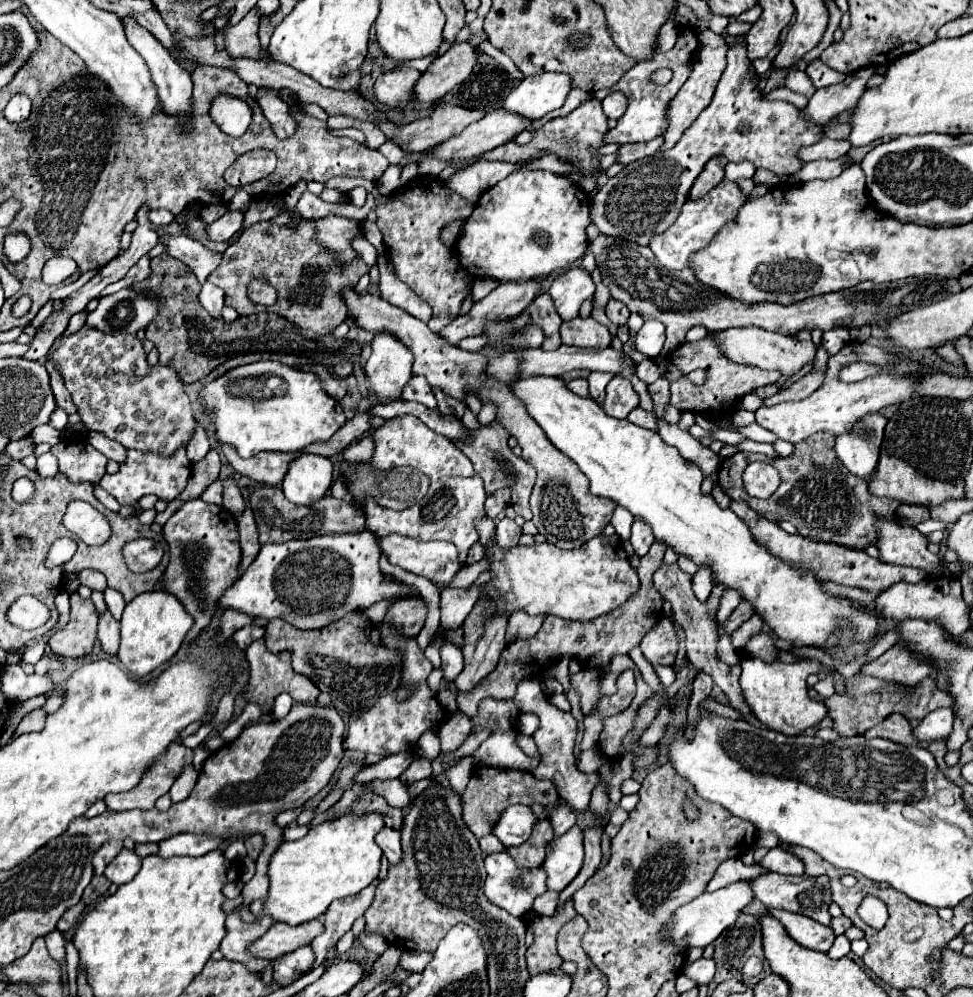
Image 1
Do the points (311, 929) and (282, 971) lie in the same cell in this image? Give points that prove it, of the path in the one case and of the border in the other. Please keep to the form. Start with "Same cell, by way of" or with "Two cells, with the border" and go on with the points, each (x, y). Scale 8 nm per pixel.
Two cells, with the border (272, 960), (278, 959), (279, 957), (281, 957), (281, 955), (285, 955), (285, 953), (290, 953), (291, 951), (298, 949), (299, 947), (310, 946)

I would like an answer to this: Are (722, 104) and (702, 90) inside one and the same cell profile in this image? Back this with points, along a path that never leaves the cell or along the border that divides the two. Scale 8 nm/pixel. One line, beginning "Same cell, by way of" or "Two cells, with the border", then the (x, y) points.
Two cells, with the border (679, 141), (683, 133), (693, 125), (695, 119), (698, 119), (700, 114), (711, 104), (716, 86), (727, 66), (727, 53), (730, 46)

